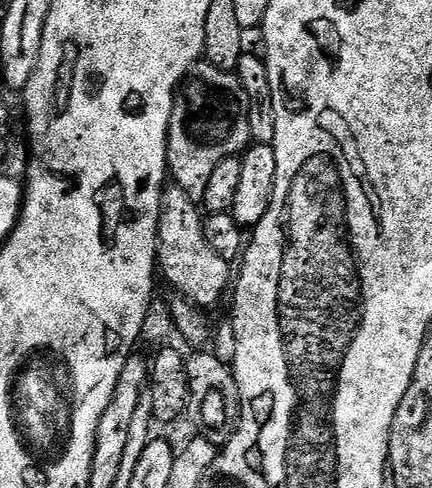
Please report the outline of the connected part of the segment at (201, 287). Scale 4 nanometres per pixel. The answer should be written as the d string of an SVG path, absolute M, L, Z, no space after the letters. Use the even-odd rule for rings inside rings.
M176 185L166 186L165 198L161 208L161 227L157 231L159 240L159 271L171 286L174 287L176 294L180 298L188 299L194 303L196 307L202 309L210 309L221 298L226 295L231 287L231 279L229 283L229 267L230 260L219 257L219 253L215 253L215 249L211 249L211 245L207 245L207 237L203 233L203 215L199 210L198 204L191 197L187 197L183 193L183 189L179 189Z

